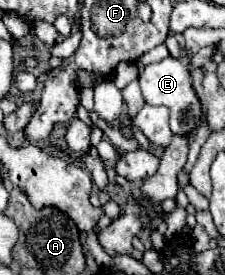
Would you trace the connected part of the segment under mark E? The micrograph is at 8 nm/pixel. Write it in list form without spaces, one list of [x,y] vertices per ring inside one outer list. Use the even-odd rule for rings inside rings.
[[[167,57],[167,59],[159,61],[159,63],[147,65],[145,71],[139,75],[139,83],[141,83],[145,103],[149,103],[149,105],[165,105],[169,109],[171,133],[173,135],[193,137],[193,133],[197,131],[197,127],[203,121],[203,109],[201,109],[199,97],[197,97],[197,93],[193,89],[189,69],[179,59]]]

